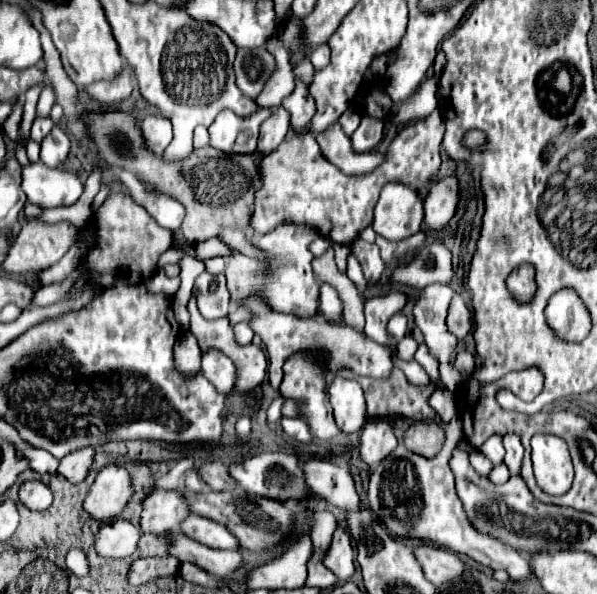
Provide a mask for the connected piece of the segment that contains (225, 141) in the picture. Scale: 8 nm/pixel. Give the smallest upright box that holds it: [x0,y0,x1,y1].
[208,108,271,153]

